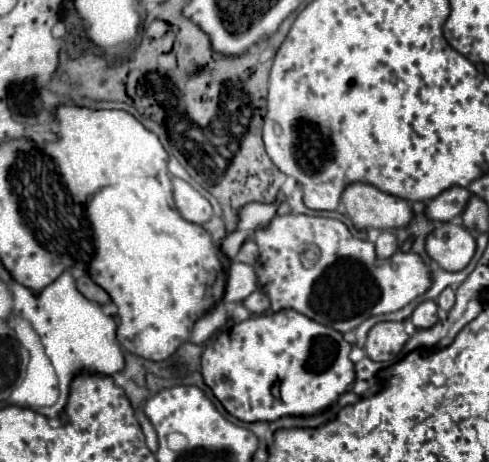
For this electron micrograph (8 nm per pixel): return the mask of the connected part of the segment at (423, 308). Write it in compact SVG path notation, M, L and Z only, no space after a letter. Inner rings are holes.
M427 300L427 302L421 302L415 312L411 314L411 322L417 326L417 328L431 328L433 324L437 324L437 304Z

